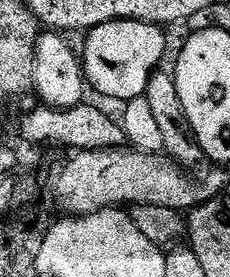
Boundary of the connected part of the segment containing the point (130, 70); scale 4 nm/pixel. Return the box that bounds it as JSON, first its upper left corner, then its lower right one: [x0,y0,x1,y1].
[81,21,167,103]

